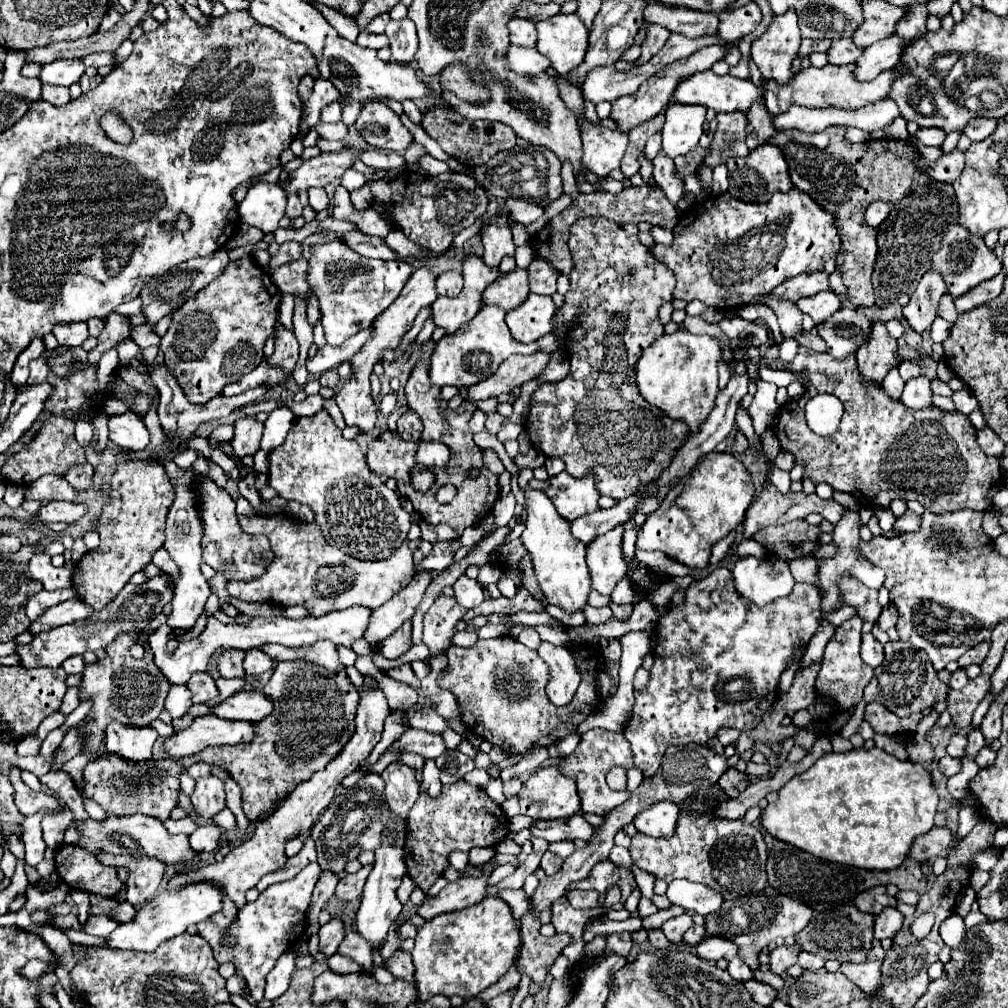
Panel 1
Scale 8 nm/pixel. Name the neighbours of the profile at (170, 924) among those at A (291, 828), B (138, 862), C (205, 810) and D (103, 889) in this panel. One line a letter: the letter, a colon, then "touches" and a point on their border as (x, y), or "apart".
A: touches (199, 882)
B: touches (147, 901)
C: apart
D: apart

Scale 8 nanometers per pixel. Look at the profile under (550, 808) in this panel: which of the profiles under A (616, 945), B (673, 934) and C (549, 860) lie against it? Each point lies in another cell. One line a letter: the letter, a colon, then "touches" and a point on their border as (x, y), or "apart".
A: apart
B: apart
C: apart

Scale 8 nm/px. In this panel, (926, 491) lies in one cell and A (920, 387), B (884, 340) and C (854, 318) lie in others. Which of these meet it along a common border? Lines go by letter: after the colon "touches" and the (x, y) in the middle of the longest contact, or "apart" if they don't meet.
A: touches (913, 408)
B: touches (860, 373)
C: touches (838, 357)

